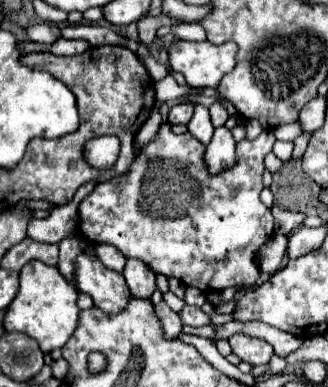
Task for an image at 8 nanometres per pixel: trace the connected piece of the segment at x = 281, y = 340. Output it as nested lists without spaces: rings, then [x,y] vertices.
[[[232,321],[228,322],[228,324],[222,324],[222,326],[216,326],[216,338],[214,338],[214,342],[228,338],[226,334],[237,333],[243,333],[267,341],[274,347],[274,353],[281,357],[288,356],[303,344],[302,338],[258,321],[246,323]]]

